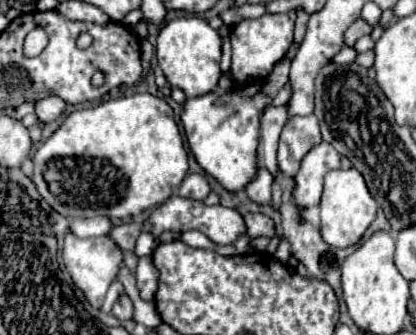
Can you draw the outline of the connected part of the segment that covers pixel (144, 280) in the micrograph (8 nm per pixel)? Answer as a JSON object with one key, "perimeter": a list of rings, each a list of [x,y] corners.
{"perimeter":[[[149,257],[139,259],[135,277],[137,277],[137,287],[139,287],[139,293],[141,293],[141,299],[153,301],[155,293],[159,289],[159,271]]]}

